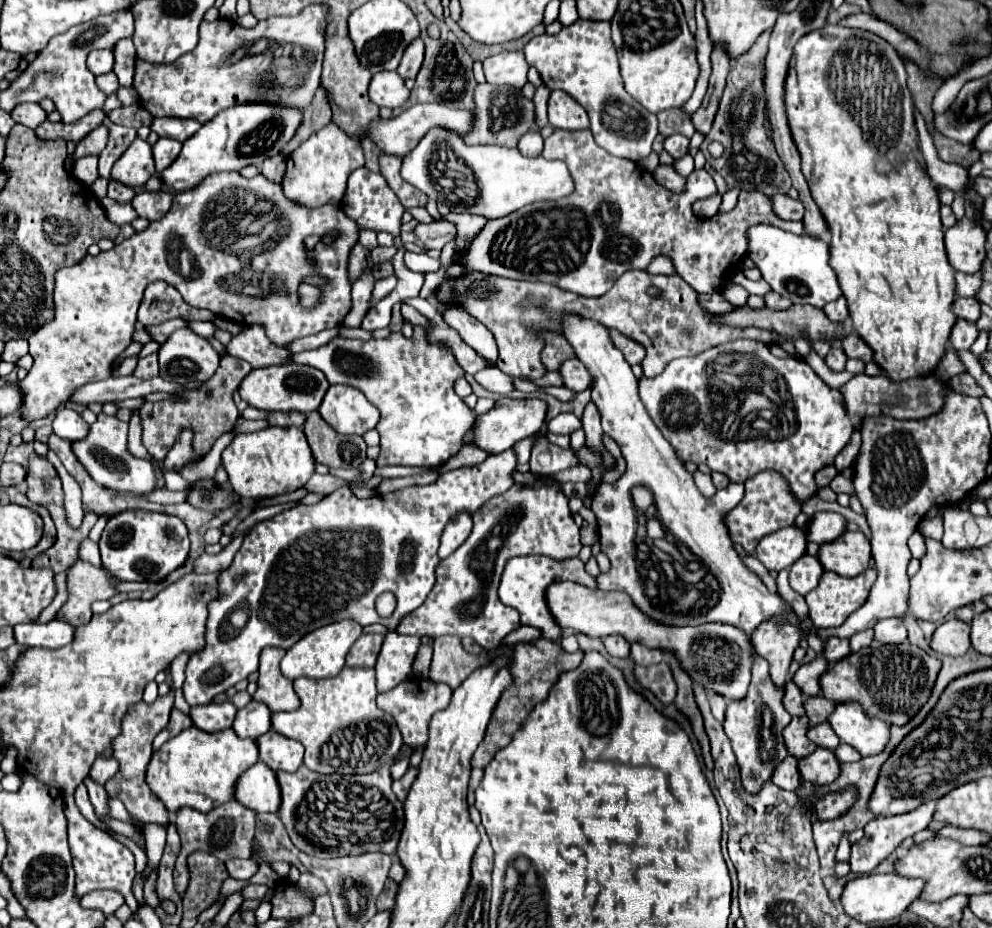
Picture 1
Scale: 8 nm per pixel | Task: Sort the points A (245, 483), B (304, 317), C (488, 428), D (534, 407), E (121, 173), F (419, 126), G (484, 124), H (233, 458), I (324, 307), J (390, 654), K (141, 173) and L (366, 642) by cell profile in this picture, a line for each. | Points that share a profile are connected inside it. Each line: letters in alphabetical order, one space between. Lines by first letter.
A H
B I
C D
E K
F
G
J
L

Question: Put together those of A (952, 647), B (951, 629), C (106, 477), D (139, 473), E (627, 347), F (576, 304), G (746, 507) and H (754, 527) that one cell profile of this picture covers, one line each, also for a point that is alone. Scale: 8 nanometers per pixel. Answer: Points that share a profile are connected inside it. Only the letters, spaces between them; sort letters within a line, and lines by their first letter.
A B
C D
E
F
G H

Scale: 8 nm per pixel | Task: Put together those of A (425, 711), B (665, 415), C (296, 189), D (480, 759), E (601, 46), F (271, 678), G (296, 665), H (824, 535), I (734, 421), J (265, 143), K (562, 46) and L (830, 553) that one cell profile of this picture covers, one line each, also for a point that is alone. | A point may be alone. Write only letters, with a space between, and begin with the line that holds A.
A
B I
C
D
E K
F
G
H
J
L

